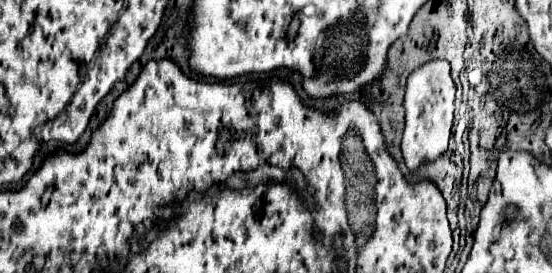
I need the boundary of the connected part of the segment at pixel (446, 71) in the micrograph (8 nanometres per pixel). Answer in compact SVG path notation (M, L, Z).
M447 60L425 62L409 74L405 90L405 130L401 152L411 172L419 170L419 166L425 162L437 160L447 150L453 124L453 100L455 84L451 80L451 68Z

